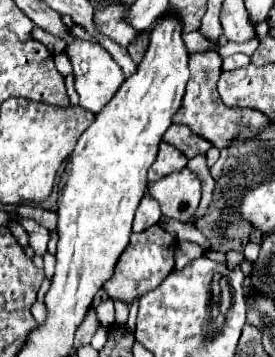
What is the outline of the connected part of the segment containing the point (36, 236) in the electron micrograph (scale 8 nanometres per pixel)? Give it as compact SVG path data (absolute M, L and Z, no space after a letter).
M22 220L20 224L24 226L24 230L26 230L28 236L30 236L30 248L32 248L36 254L44 256L44 254L46 254L46 244L48 244L48 240L50 240L50 232L44 230L42 226L30 222L30 220Z

